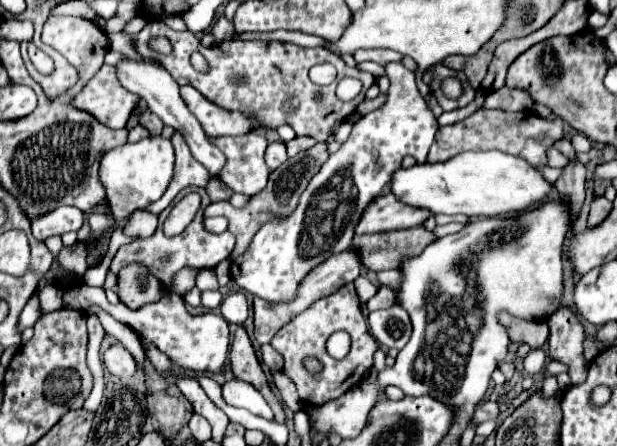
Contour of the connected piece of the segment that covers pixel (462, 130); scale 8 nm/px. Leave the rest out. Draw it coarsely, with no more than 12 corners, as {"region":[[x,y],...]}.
{"region":[[482,108],[440,126],[428,162],[500,150],[546,166],[564,120]]}

